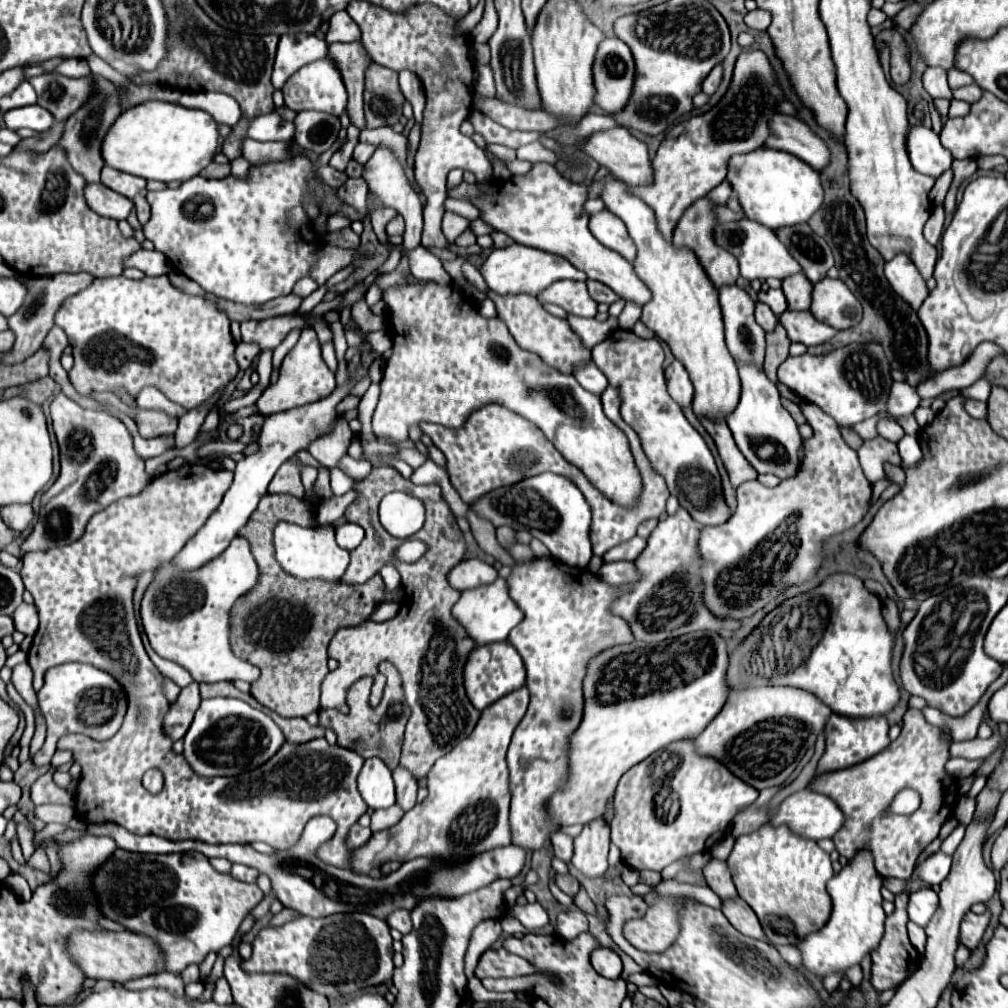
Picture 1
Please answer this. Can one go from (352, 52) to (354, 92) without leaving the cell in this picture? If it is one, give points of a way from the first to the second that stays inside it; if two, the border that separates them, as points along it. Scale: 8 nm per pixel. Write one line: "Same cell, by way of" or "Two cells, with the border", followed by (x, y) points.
Same cell, by way of (355, 72)

